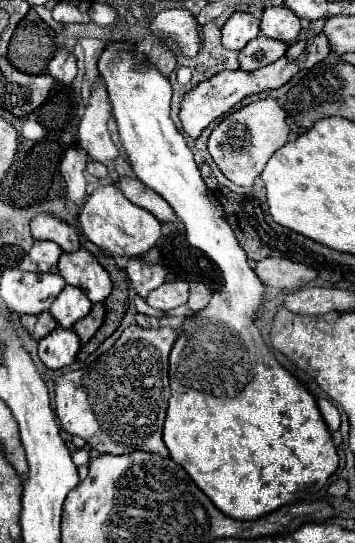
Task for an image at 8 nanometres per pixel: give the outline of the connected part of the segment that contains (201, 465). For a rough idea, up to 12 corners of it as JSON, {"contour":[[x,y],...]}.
{"contour":[[135,42],[99,58],[135,176],[223,272],[169,356],[163,442],[235,520],[339,464],[255,326],[265,284]]}

